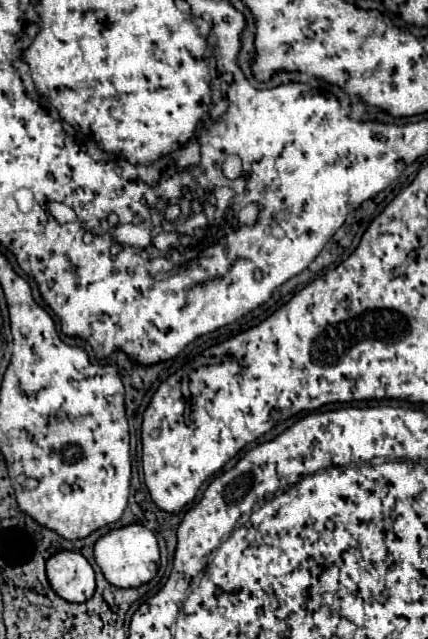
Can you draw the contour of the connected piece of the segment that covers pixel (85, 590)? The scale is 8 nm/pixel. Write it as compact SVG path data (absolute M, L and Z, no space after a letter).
M57 552L47 560L51 588L67 602L85 602L95 592L95 572L79 552Z

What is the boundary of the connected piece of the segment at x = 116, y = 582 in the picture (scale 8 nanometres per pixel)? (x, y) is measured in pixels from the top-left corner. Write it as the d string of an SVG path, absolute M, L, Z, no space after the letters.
M135 522L117 530L109 530L95 542L95 560L101 566L109 584L117 588L137 588L147 584L157 574L159 564L159 546L155 534L143 524Z

